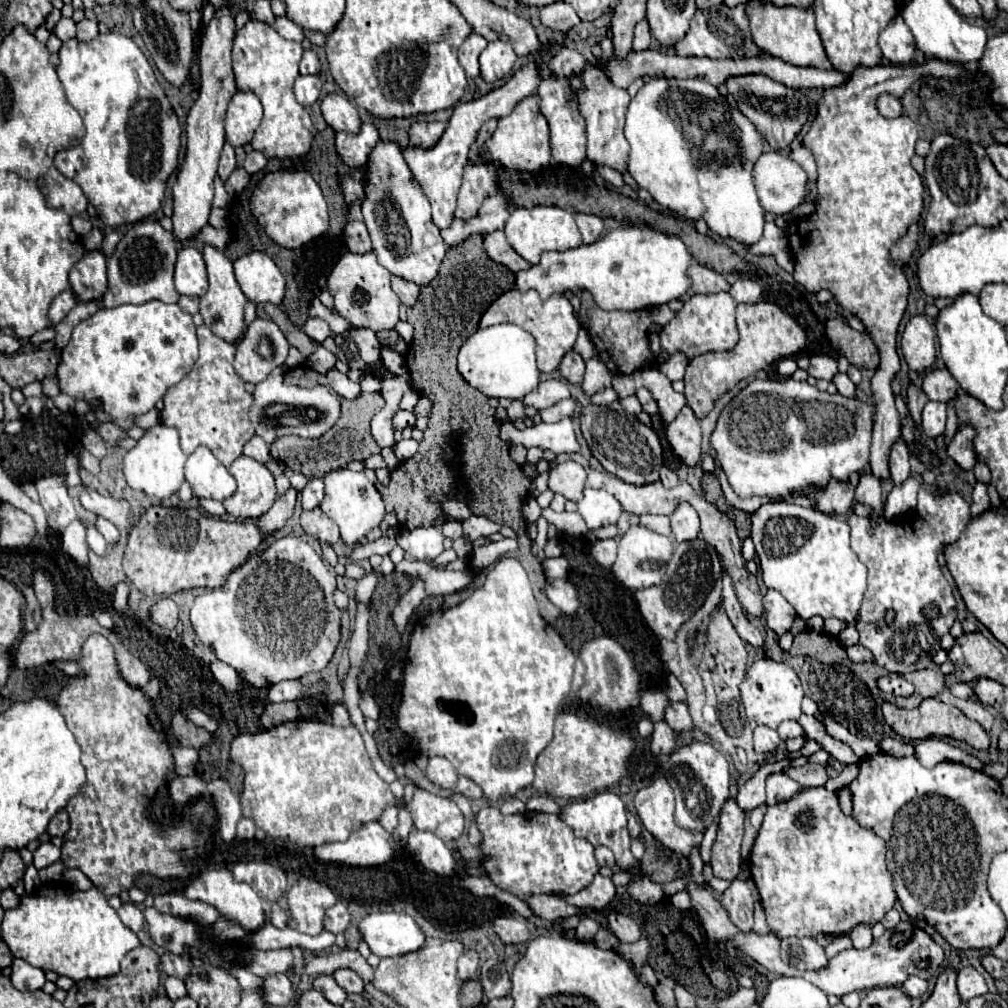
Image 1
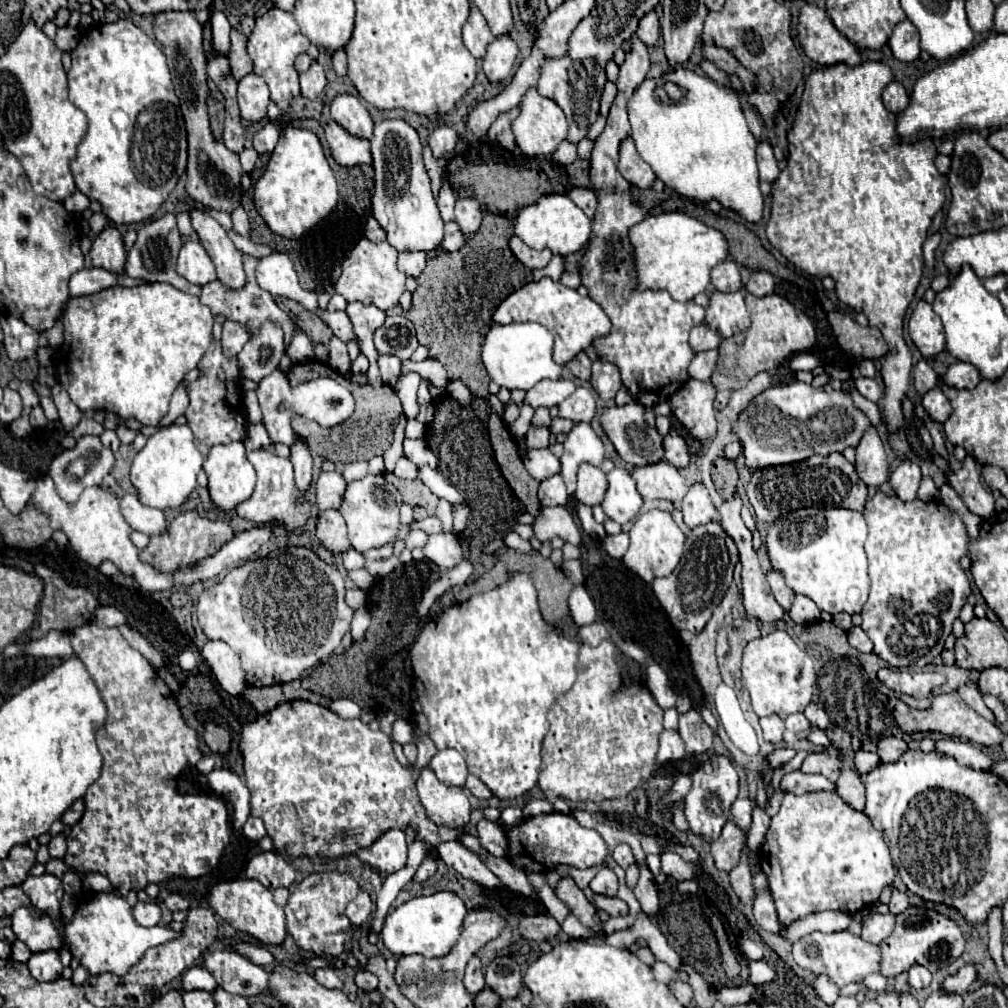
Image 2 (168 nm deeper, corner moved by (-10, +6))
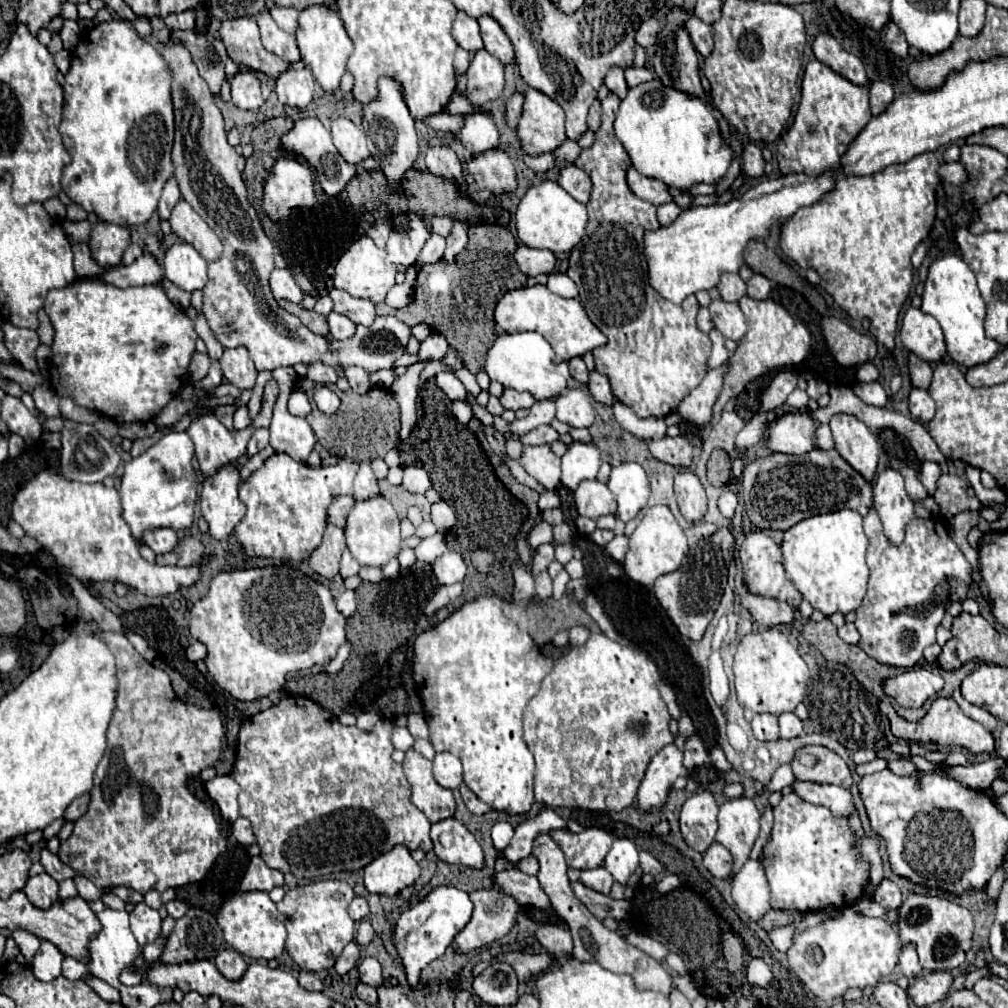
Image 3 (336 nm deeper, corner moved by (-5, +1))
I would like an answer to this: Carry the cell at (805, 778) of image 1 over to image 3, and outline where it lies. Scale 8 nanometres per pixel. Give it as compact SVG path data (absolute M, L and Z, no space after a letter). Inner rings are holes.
M805 745L795 751L791 769L797 781L811 783L833 783L849 789L853 783L847 763L823 745Z

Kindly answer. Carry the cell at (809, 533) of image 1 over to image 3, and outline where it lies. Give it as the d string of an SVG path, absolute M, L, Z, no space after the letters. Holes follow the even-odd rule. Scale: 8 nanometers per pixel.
M841 509L835 513L825 513L825 515L815 515L815 517L803 519L795 527L787 529L783 535L781 549L783 549L787 577L795 583L795 587L801 591L801 595L815 609L823 611L825 615L831 615L835 611L841 611L841 613L855 611L867 591L867 579L869 579L869 567L865 563L867 545L869 545L869 539L863 531L863 517L857 511Z

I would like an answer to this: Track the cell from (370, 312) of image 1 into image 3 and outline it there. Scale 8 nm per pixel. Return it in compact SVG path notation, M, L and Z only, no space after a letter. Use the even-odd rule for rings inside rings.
M363 235L355 243L351 243L349 249L339 257L333 279L335 279L335 287L345 289L353 297L365 297L371 299L373 303L381 303L387 291L395 285L395 275L397 275L397 267L393 263L387 263L385 249L379 249L371 241L371 237Z

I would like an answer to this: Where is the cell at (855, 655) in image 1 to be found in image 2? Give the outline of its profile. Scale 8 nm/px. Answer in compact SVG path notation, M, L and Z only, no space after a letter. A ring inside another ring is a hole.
M854 626L848 630L848 642L850 642L850 646L854 646L860 652L872 652L874 650L872 640L864 634L864 630L860 626Z

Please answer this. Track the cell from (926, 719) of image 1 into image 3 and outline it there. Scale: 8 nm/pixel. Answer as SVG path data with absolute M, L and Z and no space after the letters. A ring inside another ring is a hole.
M951 697L935 699L931 703L927 715L921 721L917 721L917 723L909 723L903 717L899 717L895 713L895 709L889 703L885 703L885 701L879 703L879 709L881 709L883 715L887 715L887 719L891 723L891 733L895 737L899 737L899 739L917 741L917 743L937 743L937 745L945 745L945 747L965 747L971 753L993 753L993 749L995 749L993 747L993 743L995 743L993 735L981 723L969 719Z

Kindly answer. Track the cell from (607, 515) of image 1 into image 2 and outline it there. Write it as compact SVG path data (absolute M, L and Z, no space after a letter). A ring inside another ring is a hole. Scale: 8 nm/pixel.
M614 468L612 472L606 474L608 478L608 490L602 500L602 510L606 516L618 524L626 524L634 520L640 512L642 498L636 492L636 484L630 478L628 470Z

